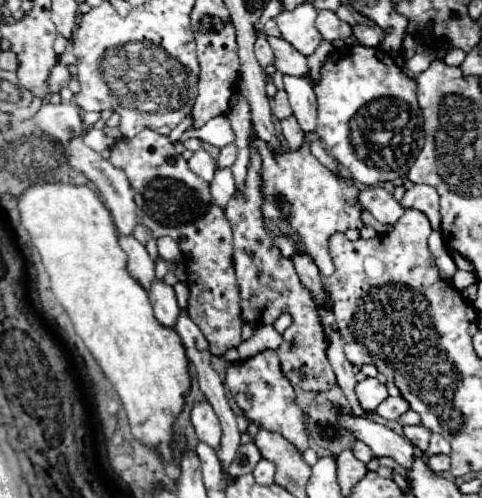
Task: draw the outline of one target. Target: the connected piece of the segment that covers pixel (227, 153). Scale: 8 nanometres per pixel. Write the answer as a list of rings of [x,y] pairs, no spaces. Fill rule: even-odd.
[[[227,145],[227,147],[221,149],[217,165],[219,167],[231,167],[233,163],[235,163],[235,145]]]

